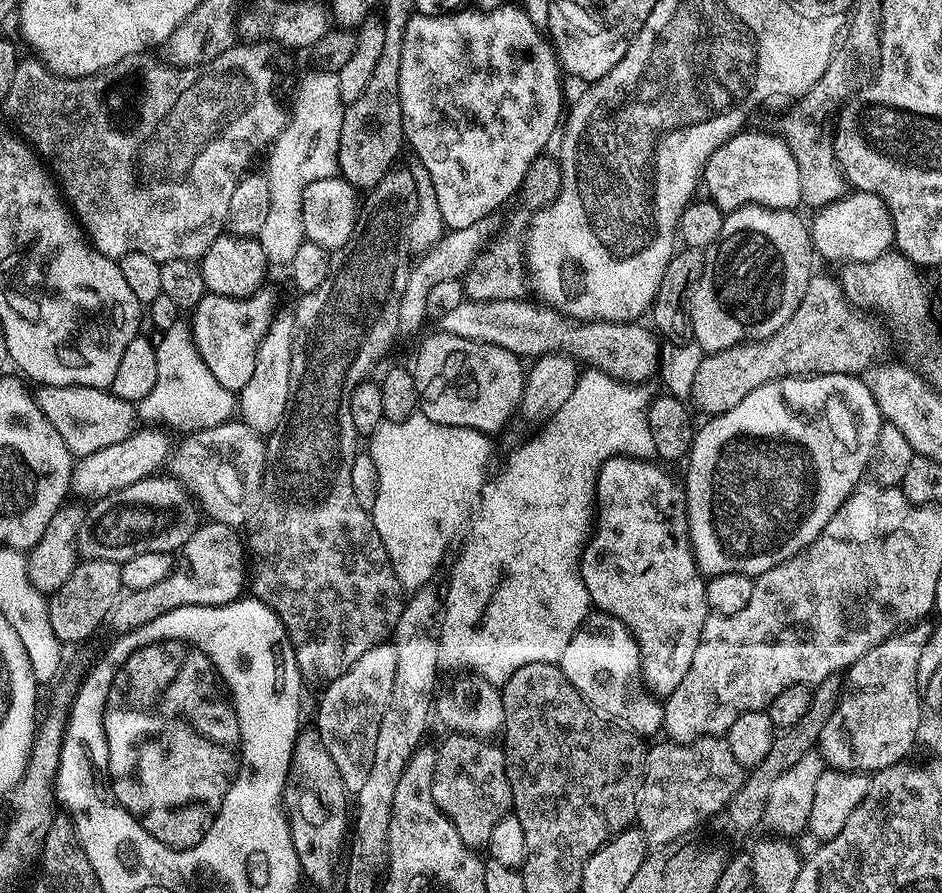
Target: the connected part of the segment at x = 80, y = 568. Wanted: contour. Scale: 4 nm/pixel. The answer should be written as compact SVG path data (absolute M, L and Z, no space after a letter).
M84 560L77 563L75 570L66 578L59 592L48 596L50 626L58 634L61 645L76 644L79 640L88 640L96 632L96 627L108 619L116 601L122 595L120 583L120 564L114 560Z

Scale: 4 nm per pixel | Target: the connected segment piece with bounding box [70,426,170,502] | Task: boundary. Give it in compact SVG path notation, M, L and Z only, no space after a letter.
M144 426L114 446L106 446L102 450L94 450L94 454L79 457L72 465L71 495L81 496L87 502L95 502L134 482L149 479L155 473L152 471L163 460L165 463L170 454L170 444L168 448L168 440L163 434L165 435L163 431L155 427Z

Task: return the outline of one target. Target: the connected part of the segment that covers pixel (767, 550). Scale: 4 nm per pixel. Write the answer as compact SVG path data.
M826 374L825 376L787 376L781 380L770 382L766 386L758 386L734 410L721 412L707 421L709 424L699 425L692 438L692 450L686 457L688 464L688 484L686 483L686 499L688 501L688 542L692 546L692 558L697 568L705 577L718 574L746 574L750 577L761 576L766 570L784 564L791 556L796 556L803 548L808 548L822 534L826 522L834 518L838 506L846 502L846 498L861 483L864 471L869 471L870 461L876 451L876 442L880 433L882 417L872 398L867 383L859 375Z

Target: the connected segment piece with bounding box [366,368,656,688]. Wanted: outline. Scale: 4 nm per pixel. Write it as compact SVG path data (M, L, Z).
M588 368L581 371L576 377L574 394L562 402L562 406L551 418L539 429L540 432L533 440L520 445L516 453L510 457L501 474L490 484L482 488L480 494L480 467L488 460L492 448L488 445L489 437L483 432L473 428L463 428L462 426L446 426L426 418L422 414L413 414L402 422L385 420L375 428L366 444L366 451L370 458L374 458L374 470L378 470L378 498L374 498L372 507L372 521L378 530L378 538L382 538L382 546L386 546L386 554L390 558L390 566L394 566L394 574L398 578L401 588L405 590L420 590L429 583L428 580L440 568L440 563L444 560L444 551L448 548L448 543L452 540L452 535L464 520L464 517L471 516L474 508L480 502L474 516L474 522L468 532L468 540L463 548L458 562L454 566L452 578L448 584L448 590L444 592L442 604L442 615L438 624L437 640L438 648L438 670L444 672L448 670L458 670L457 672L471 672L484 680L491 682L496 687L503 687L509 680L510 674L514 670L521 669L522 666L529 665L530 662L559 663L566 645L570 642L573 634L583 627L583 623L588 618L592 603L589 598L589 591L586 590L582 580L580 570L581 555L585 546L591 539L594 527L594 505L596 503L596 479L600 473L600 467L607 460L612 460L615 456L631 456L634 460L651 461L656 456L654 450L654 438L650 435L648 425L648 406L654 399L654 392L648 386L635 386L633 384L618 381L596 368Z

